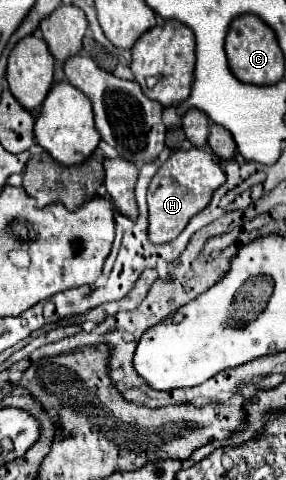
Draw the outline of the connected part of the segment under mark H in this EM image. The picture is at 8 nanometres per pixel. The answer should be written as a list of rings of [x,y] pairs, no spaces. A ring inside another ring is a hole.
[[[189,149],[189,151],[175,151],[155,173],[147,203],[149,203],[149,241],[151,243],[167,243],[173,241],[181,229],[189,223],[193,215],[197,215],[205,205],[211,201],[213,193],[225,183],[225,173],[219,161],[203,151],[203,149]]]

